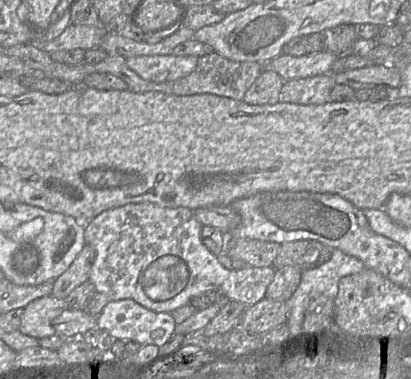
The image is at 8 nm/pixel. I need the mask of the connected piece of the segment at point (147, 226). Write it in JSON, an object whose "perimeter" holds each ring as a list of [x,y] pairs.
{"perimeter":[[[132,203],[106,210],[85,223],[85,242],[95,250],[88,280],[96,292],[105,294],[109,301],[132,299],[154,312],[171,313],[188,305],[193,297],[208,291],[215,291],[225,299],[241,302],[245,306],[254,305],[265,298],[275,268],[247,266],[239,270],[226,269],[203,244],[202,227],[193,211],[186,207],[167,208],[153,203]]]}

